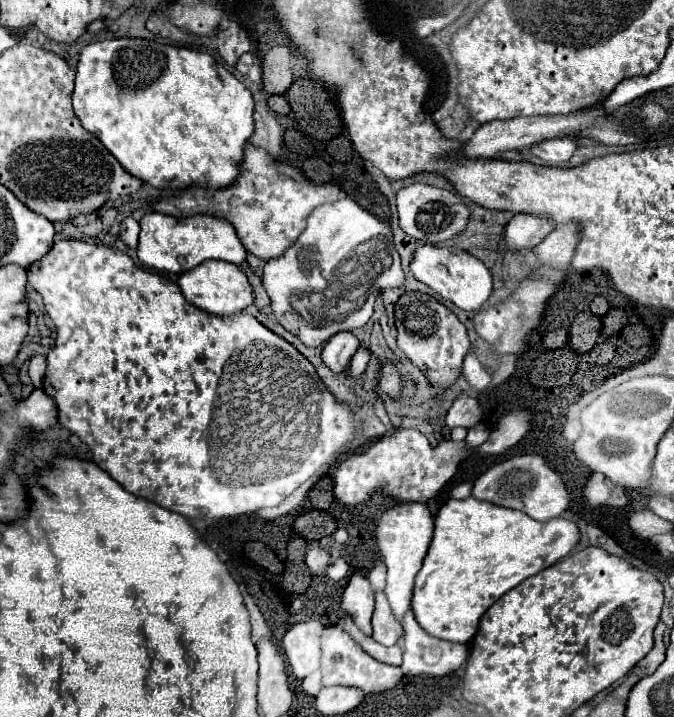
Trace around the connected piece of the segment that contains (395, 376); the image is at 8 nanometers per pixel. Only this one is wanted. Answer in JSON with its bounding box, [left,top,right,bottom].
[376,365,400,397]

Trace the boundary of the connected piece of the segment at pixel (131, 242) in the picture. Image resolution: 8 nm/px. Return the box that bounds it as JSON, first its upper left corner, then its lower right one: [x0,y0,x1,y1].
[120,217,140,249]

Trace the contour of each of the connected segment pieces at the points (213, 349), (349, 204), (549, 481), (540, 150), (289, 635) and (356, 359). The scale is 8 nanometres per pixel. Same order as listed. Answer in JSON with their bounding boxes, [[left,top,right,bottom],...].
[[28,239,362,517],[262,197,404,347],[472,455,568,521],[530,135,582,163],[282,619,324,679],[350,347,370,379]]

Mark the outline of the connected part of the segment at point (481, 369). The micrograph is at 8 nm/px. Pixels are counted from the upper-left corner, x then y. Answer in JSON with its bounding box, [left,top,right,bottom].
[464,353,490,391]

